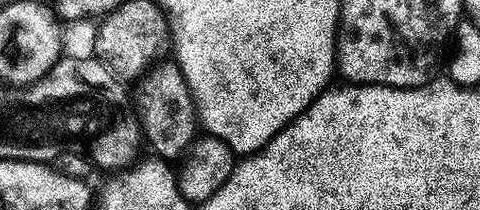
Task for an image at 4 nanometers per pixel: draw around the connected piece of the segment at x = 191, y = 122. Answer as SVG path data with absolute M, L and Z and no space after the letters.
M161 63L147 73L142 89L136 92L136 108L140 113L142 130L148 148L155 157L175 162L191 151L200 132L200 113L196 101L177 63Z

